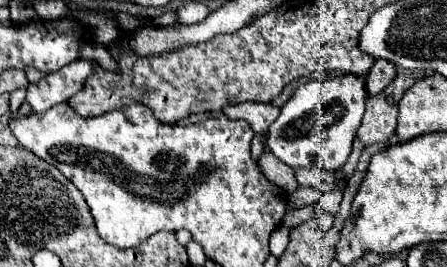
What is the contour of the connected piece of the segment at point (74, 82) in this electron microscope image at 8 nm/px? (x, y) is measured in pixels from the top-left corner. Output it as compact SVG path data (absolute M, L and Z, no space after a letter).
M80 59L56 73L48 73L38 83L30 83L26 91L26 101L36 113L44 113L58 103L66 103L74 93L78 93L84 81L94 73L92 59Z

